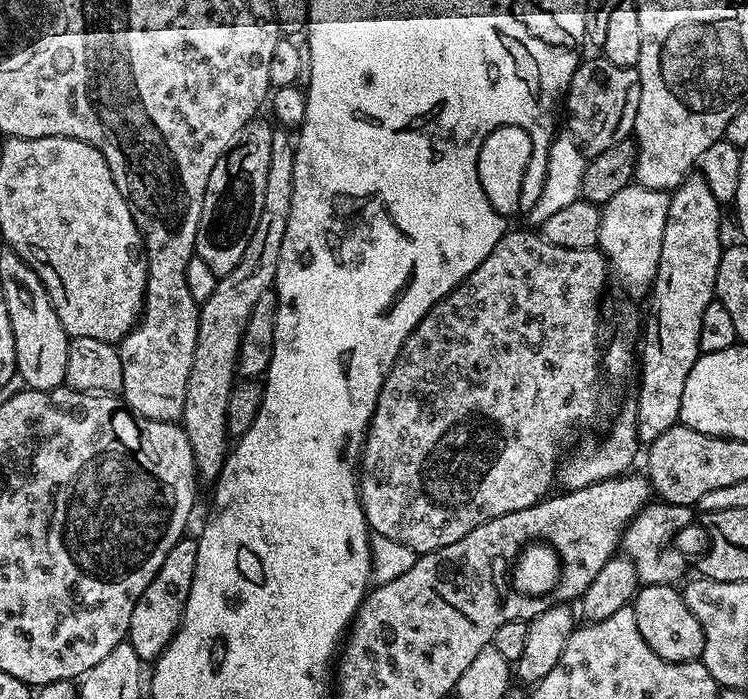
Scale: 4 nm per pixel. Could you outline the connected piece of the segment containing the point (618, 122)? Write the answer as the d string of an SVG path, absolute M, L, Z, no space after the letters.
M603 58L581 59L566 93L566 128L571 132L578 147L584 151L585 157L594 158L604 150L610 150L610 146L633 135L639 97L640 73L636 68L614 66L614 62Z

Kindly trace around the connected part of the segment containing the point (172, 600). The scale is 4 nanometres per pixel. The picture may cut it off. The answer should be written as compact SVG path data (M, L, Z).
M182 538L162 558L162 566L158 566L158 574L150 578L150 586L142 590L142 598L134 606L134 614L130 614L130 626L126 637L127 643L134 646L138 658L142 662L155 662L166 650L166 646L180 629L180 619L184 616L184 607L190 594L190 586L194 582L194 570L198 562L198 543L195 539Z

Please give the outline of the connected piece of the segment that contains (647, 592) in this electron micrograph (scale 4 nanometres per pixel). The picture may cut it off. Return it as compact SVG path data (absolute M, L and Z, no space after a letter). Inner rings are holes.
M645 584L636 593L630 607L638 618L638 634L646 638L646 646L658 654L658 658L675 664L700 660L704 655L704 631L684 601L684 593L672 584Z

